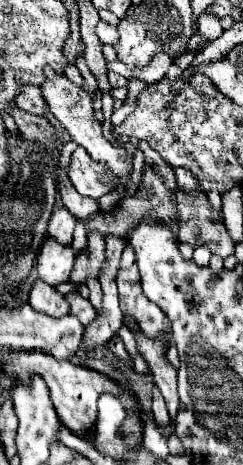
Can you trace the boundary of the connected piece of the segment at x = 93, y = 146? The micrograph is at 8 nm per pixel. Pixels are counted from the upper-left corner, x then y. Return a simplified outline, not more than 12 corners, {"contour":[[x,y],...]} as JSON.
{"contour":[[44,67],[50,113],[108,171],[130,173],[132,157],[102,135],[86,91]]}

